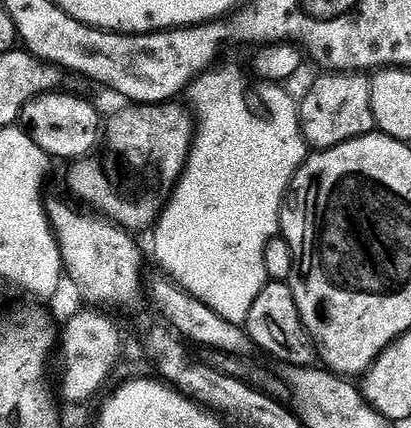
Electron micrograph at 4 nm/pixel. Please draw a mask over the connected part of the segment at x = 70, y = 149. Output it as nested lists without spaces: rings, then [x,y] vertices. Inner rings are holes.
[[[66,91],[56,93],[45,93],[41,97],[36,97],[33,101],[28,101],[21,108],[20,124],[26,133],[39,148],[49,155],[50,158],[56,157],[77,157],[73,159],[85,159],[89,152],[97,145],[97,140],[103,137],[103,117],[97,114],[97,109],[89,101],[84,101],[81,97],[72,97]]]

